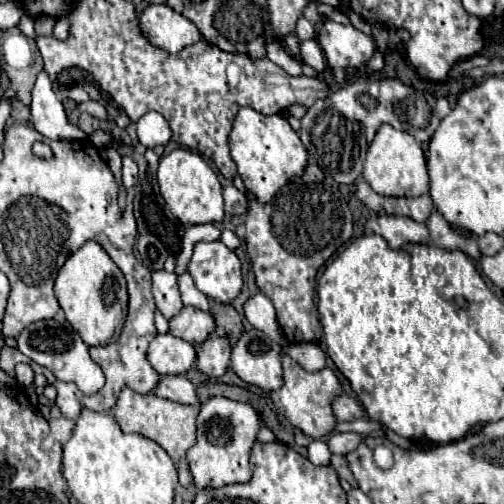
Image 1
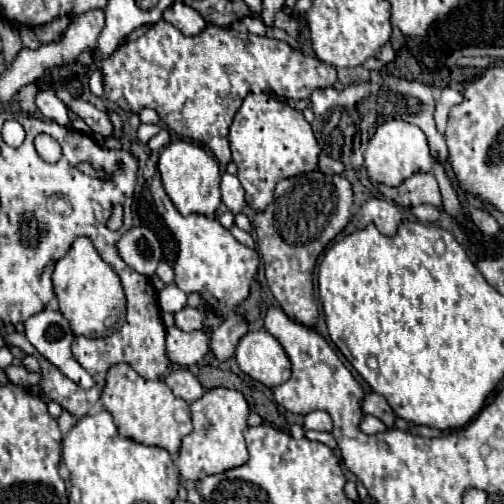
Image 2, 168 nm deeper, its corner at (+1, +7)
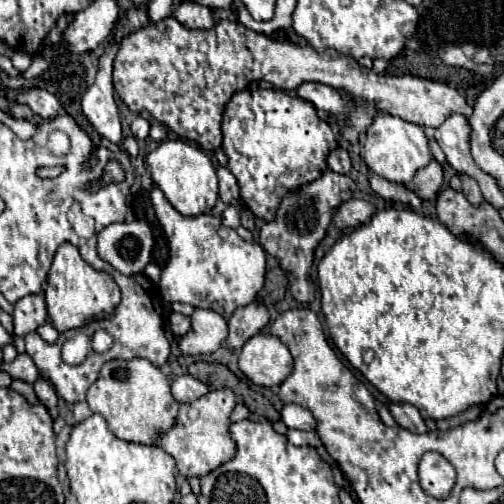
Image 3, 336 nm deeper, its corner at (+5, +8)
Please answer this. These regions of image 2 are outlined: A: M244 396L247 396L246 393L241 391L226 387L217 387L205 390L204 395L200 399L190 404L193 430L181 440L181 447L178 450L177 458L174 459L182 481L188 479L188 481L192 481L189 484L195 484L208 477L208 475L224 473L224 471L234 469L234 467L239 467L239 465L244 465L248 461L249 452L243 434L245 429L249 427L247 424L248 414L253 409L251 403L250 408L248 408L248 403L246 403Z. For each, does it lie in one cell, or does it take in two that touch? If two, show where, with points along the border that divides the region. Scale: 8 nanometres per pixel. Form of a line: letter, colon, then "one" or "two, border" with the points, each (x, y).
A: one

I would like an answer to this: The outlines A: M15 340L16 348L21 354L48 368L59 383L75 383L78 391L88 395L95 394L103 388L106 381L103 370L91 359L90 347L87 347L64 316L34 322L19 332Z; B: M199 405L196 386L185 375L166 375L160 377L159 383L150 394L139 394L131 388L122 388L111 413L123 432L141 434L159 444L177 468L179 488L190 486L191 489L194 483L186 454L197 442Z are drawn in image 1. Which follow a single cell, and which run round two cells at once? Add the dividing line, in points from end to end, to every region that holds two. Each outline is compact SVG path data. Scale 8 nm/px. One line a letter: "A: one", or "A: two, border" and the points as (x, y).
A: one
B: two, border (153, 391), (160, 397), (198, 406)

